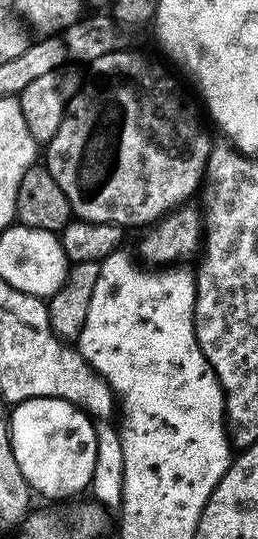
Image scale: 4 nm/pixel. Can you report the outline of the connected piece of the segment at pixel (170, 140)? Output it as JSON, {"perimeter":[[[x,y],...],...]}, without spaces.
{"perimeter":[[[118,48],[88,63],[89,79],[69,101],[59,132],[47,143],[43,164],[63,188],[74,215],[87,222],[113,222],[132,228],[156,223],[178,209],[202,185],[211,149],[210,127],[201,119],[203,110],[181,87],[181,82],[149,54]]]}

